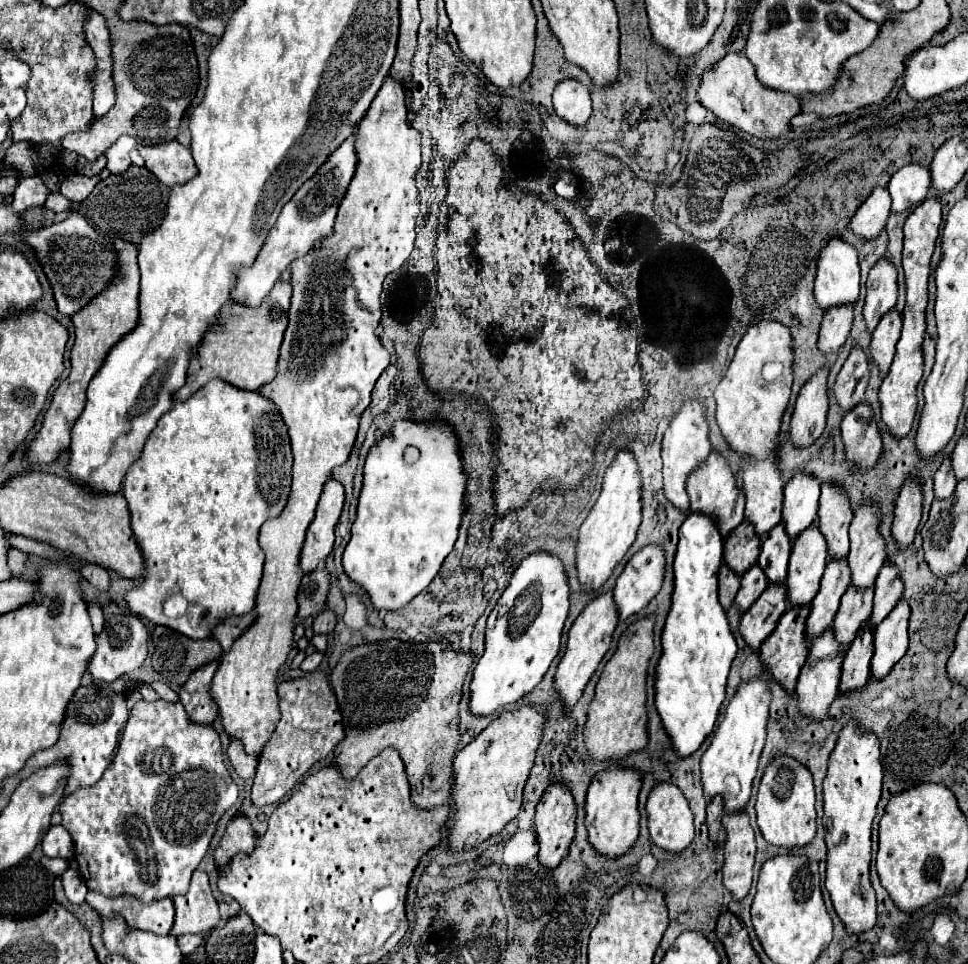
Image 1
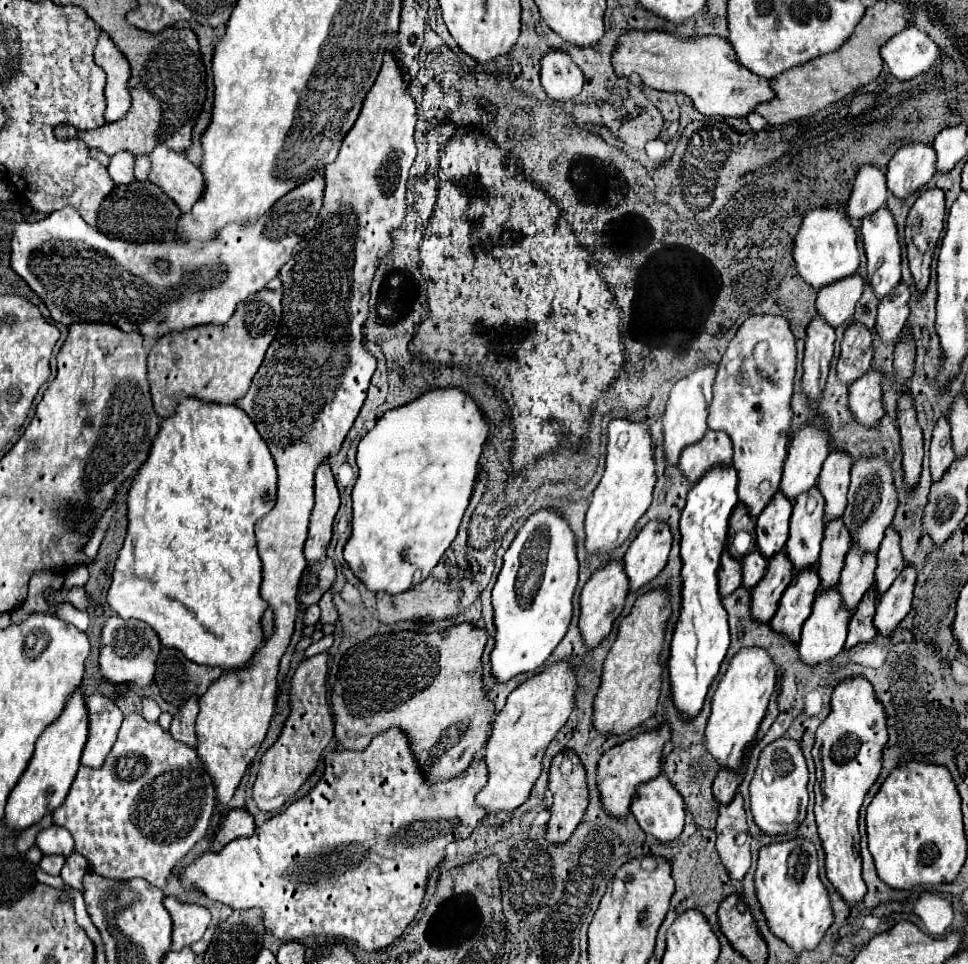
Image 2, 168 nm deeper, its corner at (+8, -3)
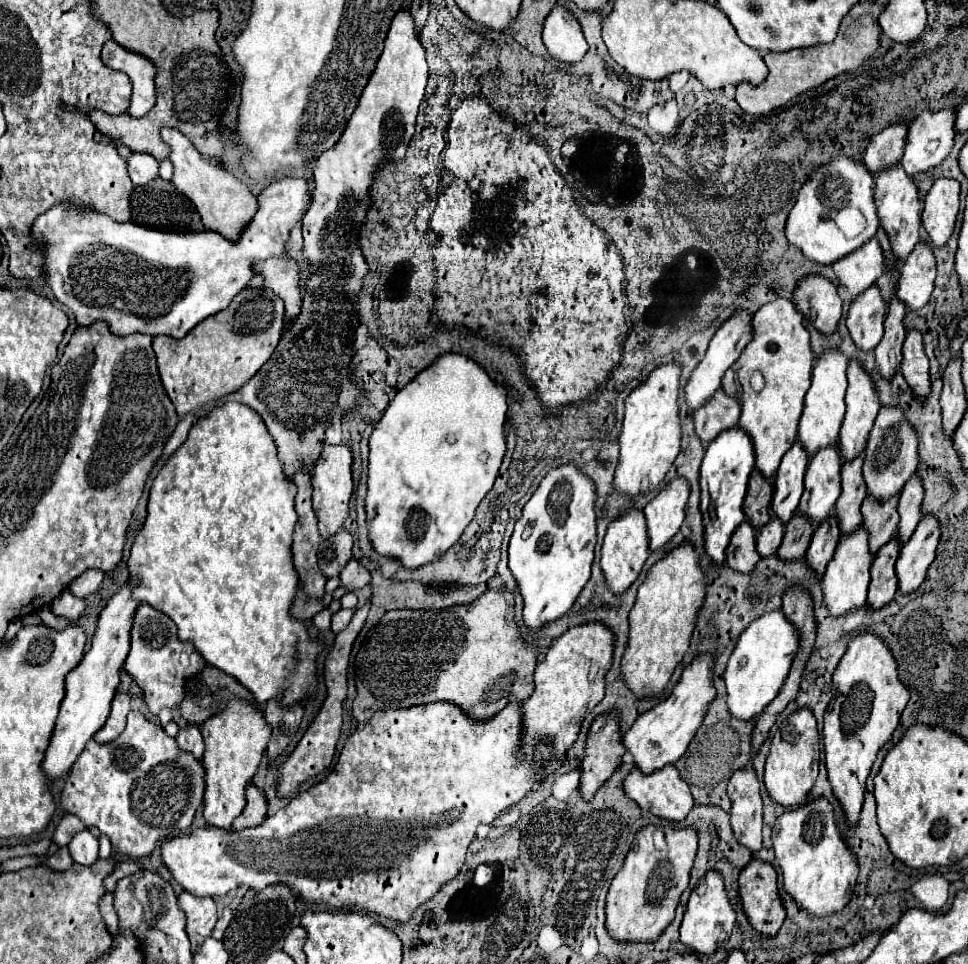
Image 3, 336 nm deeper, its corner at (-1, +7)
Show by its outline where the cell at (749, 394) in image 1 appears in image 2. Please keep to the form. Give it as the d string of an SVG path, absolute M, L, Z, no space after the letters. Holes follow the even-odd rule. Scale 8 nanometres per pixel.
M749 316L729 342L713 382L713 402L707 424L725 432L733 442L733 466L739 476L737 496L749 514L757 518L779 492L783 462L787 458L791 412L791 380L795 378L795 338L781 316ZM759 342L769 344L763 364L755 362L753 350Z

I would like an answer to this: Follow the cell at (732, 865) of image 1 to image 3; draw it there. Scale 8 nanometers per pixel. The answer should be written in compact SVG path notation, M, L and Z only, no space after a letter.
M752 766L738 770L730 778L728 796L732 800L730 816L736 840L758 852L762 848L762 800L760 782Z

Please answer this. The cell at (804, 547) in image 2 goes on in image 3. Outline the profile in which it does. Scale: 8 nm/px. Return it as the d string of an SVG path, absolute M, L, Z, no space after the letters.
M834 442L828 448L818 450L806 468L804 494L798 508L814 524L826 520L834 510L834 504L842 492L840 466L842 456L838 450L838 442Z

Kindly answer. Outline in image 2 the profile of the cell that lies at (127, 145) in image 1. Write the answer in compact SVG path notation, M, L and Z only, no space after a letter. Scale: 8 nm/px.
M117 152L111 156L107 172L115 184L131 184L133 176L133 154L131 152Z

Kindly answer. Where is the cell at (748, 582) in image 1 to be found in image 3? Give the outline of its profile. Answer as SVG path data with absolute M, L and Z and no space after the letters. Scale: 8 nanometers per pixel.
M770 518L770 522L766 526L762 526L762 530L758 532L756 538L756 546L760 556L768 556L768 554L776 554L780 544L782 544L782 536L784 536L784 524L778 518Z

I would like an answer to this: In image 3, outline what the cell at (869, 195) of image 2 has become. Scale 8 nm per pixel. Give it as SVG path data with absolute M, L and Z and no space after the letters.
M898 122L872 136L864 152L864 162L872 174L880 168L894 166L900 160L906 144L906 134L908 134L908 124Z

